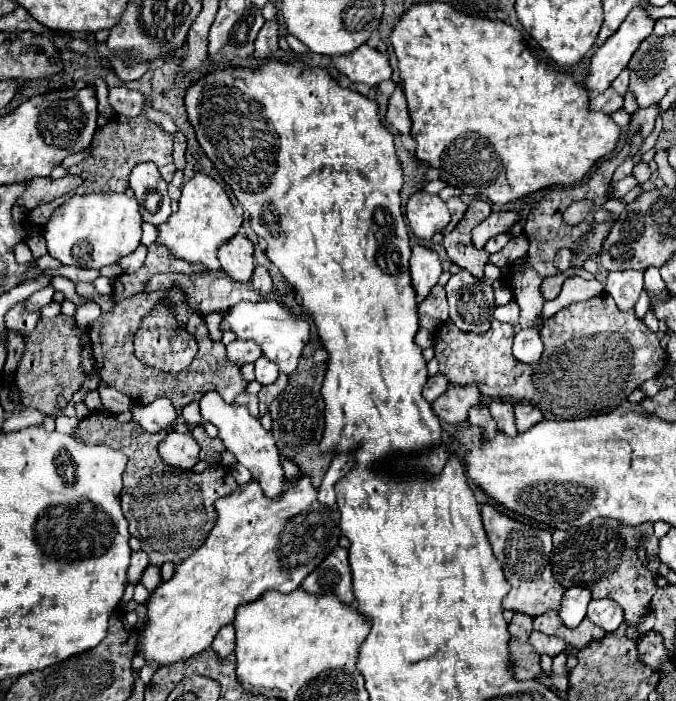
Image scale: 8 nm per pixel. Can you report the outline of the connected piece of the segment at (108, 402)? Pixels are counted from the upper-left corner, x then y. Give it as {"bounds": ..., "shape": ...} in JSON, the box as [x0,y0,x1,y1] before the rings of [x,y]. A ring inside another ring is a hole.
{"bounds":[98,381,132,413],"shape":[[[100,381],[100,387],[98,387],[98,389],[100,389],[102,403],[104,403],[104,407],[106,407],[110,413],[122,413],[122,411],[130,411],[132,401],[130,401],[130,399],[126,399],[126,397],[124,397],[124,393],[118,393],[116,389],[102,385],[102,381]]]}

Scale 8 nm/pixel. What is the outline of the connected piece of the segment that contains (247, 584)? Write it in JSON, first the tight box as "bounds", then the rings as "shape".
{"bounds":[136,475,340,667],"shape":[[[304,475],[296,483],[286,485],[276,501],[264,497],[260,485],[250,481],[244,487],[238,487],[234,493],[220,497],[214,507],[218,519],[204,545],[198,547],[184,563],[180,563],[172,579],[162,581],[146,601],[146,623],[136,639],[136,653],[142,653],[146,663],[168,667],[202,653],[210,647],[220,627],[232,623],[238,605],[256,601],[270,589],[280,593],[294,591],[304,577],[332,551],[332,547],[336,547],[336,533],[340,537],[340,527],[336,525],[338,509],[320,505],[316,499],[316,489],[312,489],[312,483]]]}

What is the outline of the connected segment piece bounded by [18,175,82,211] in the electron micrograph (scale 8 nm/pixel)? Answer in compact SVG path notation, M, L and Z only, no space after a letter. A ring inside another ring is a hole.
M66 175L62 179L52 179L52 177L34 177L28 183L28 189L24 193L24 197L20 197L18 205L26 207L28 211L42 205L42 203L50 203L56 197L74 191L78 185L82 185L82 179L78 175Z

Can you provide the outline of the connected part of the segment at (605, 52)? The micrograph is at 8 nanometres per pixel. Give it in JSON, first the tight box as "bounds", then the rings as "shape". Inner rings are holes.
{"bounds":[584,7,654,93],"shape":[[[634,7],[632,13],[628,13],[628,17],[622,21],[620,29],[608,37],[608,41],[604,41],[596,53],[592,55],[592,61],[590,61],[590,69],[588,69],[588,77],[584,79],[584,87],[590,91],[590,93],[604,93],[604,89],[610,87],[610,83],[616,79],[616,75],[626,69],[630,57],[634,55],[634,51],[638,49],[638,45],[652,33],[652,27],[654,27],[654,21],[646,15],[646,11],[642,7]]]}

